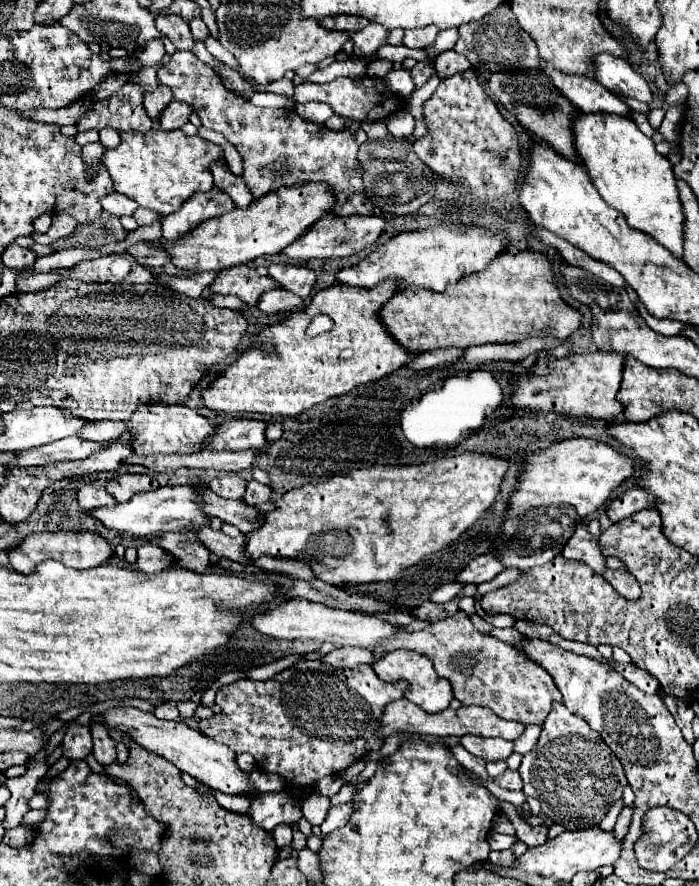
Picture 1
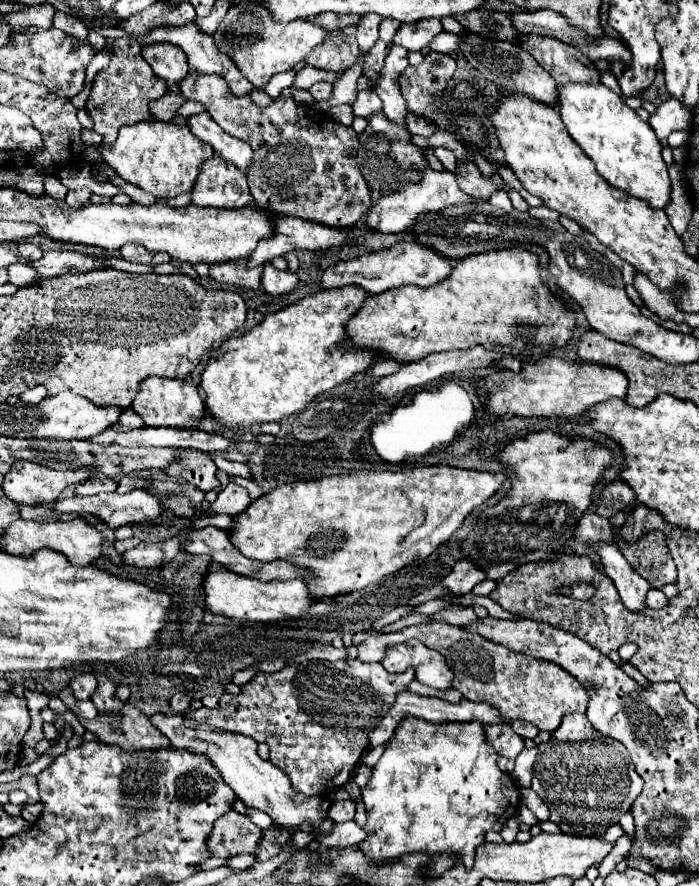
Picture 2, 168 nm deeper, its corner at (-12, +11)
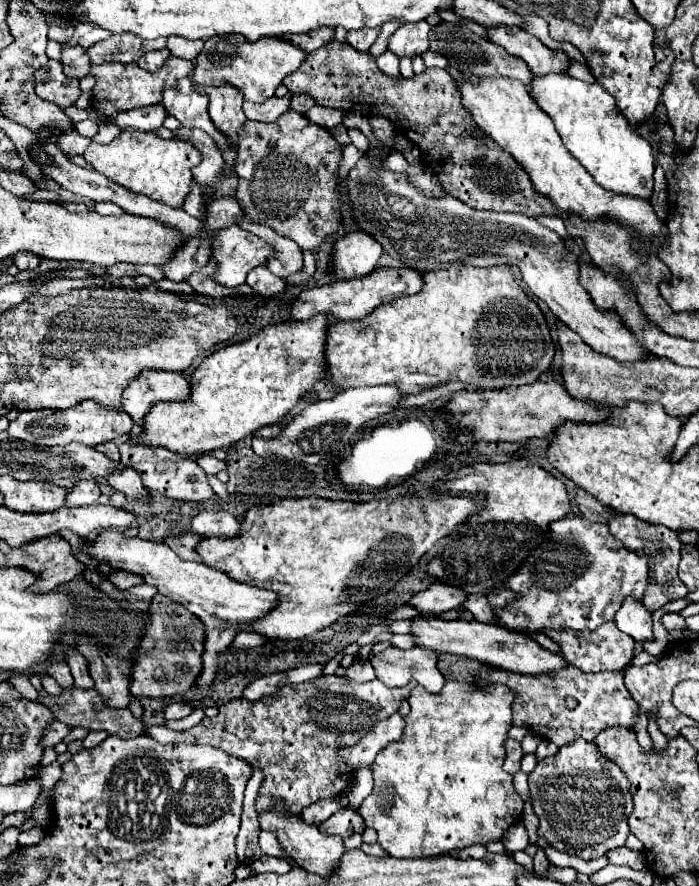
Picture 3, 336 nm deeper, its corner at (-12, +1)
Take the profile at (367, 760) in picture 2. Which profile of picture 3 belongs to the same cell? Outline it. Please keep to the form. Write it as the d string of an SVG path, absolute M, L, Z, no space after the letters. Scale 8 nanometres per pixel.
M368 767L366 769L358 769L356 775L354 775L354 779L352 779L352 787L346 791L346 795L350 799L350 807L356 809L370 795L372 785L374 785L372 771Z

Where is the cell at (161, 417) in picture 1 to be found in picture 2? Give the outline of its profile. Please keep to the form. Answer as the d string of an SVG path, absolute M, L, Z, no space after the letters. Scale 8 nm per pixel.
M146 377L140 381L140 391L132 401L132 409L144 419L148 427L158 427L162 423L168 427L194 427L206 413L204 401L192 381L168 377Z

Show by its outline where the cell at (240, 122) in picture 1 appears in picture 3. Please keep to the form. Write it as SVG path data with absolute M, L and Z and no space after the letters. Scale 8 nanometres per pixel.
M286 111L274 123L258 123L244 121L238 131L238 157L236 157L236 173L240 177L238 203L254 223L268 225L276 233L290 237L300 245L300 249L318 249L330 235L338 233L344 227L342 211L340 211L340 161L342 161L342 145L334 139L334 135L310 123L302 113Z

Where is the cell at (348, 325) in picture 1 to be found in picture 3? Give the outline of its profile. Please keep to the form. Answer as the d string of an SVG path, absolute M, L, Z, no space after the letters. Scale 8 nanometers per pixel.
M314 315L306 321L284 321L278 325L268 325L258 331L254 337L222 347L218 351L232 351L232 357L212 359L206 357L200 367L194 371L190 381L190 399L180 403L156 403L152 411L148 411L148 419L144 419L142 441L150 445L166 447L180 455L192 453L210 453L214 449L228 449L238 441L254 435L260 427L276 425L284 421L284 417L300 403L306 391L310 391L316 383L326 379L328 361L326 361L326 335L328 335L328 315Z

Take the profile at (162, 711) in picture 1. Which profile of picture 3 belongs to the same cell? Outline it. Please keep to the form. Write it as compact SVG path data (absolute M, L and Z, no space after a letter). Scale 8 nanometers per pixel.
M176 701L176 703L170 703L166 709L164 709L164 717L166 719L184 719L186 715L192 713L192 707L188 703L182 703L182 701Z

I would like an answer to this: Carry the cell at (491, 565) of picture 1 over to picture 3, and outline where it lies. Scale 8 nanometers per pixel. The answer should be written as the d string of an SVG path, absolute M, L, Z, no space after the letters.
M436 581L426 591L416 593L410 599L410 605L414 605L420 613L440 613L440 611L448 611L464 605L466 599L468 595L464 589L454 587L450 583Z

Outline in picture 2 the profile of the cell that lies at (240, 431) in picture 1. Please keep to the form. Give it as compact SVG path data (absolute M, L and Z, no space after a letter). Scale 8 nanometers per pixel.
M144 427L138 431L116 431L106 429L98 437L88 439L90 443L100 445L122 445L122 447L190 447L198 451L224 451L234 445L232 439L226 439L216 433L204 433L198 429L184 427Z

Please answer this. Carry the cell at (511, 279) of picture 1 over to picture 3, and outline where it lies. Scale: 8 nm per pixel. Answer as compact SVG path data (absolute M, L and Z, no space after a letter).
M496 265L496 267L456 267L456 269L442 269L442 271L430 271L424 275L424 289L416 295L404 295L394 299L392 303L384 303L372 311L372 315L366 315L360 321L332 321L328 327L328 343L326 343L326 355L328 355L328 381L338 385L338 391L360 387L360 385L398 385L404 393L418 393L428 385L436 385L448 379L458 379L466 383L468 387L482 387L482 389L502 389L508 385L526 385L536 381L542 373L546 373L554 359L554 343L550 337L548 323L540 311L540 307L524 293L524 289L516 283L516 277L512 273L512 267L508 265Z

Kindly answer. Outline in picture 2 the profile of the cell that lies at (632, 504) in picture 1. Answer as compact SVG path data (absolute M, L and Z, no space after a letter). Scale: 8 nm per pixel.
M612 481L602 489L600 501L596 505L596 513L602 517L612 517L622 511L626 505L634 503L636 493L622 481Z

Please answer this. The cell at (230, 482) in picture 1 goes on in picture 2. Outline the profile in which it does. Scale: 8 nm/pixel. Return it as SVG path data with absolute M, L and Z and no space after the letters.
M228 483L228 487L216 497L214 503L208 505L208 515L240 515L250 505L250 495L244 487L238 487L234 483Z

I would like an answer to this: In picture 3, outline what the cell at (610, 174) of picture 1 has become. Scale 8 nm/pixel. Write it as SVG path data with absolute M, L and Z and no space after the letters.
M570 75L538 77L530 87L530 95L544 109L562 137L566 149L586 167L598 185L612 193L650 199L654 191L654 153L652 145L636 133L620 115L616 101L598 83L590 85Z

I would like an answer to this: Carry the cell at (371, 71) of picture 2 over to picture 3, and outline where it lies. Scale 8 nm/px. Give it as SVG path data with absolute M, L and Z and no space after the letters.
M332 39L324 47L312 51L308 55L308 59L302 63L302 67L298 67L298 71L294 71L292 75L288 75L288 79L284 79L284 85L292 93L312 95L316 99L316 103L326 105L326 107L344 109L348 113L352 111L352 113L362 113L362 115L374 113L374 115L384 115L384 117L392 119L392 123L398 127L398 133L404 133L404 137L408 137L412 143L416 143L422 151L426 151L430 155L428 167L430 167L430 171L436 173L436 177L440 179L444 189L452 197L460 199L462 203L466 203L472 209L516 211L516 213L524 213L528 217L556 213L556 207L552 207L552 203L548 203L548 199L544 199L544 195L532 191L532 183L530 183L528 175L512 159L512 155L508 155L504 149L500 149L500 145L496 141L492 141L484 131L480 131L480 127L472 119L472 113L462 105L462 95L456 89L456 81L452 79L452 75L446 69L426 69L424 73L414 75L410 79L388 77L378 69L374 55L356 51L348 43L340 43L340 41Z

